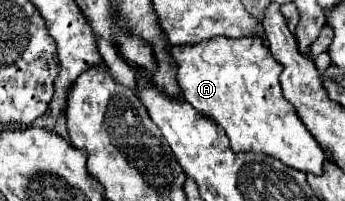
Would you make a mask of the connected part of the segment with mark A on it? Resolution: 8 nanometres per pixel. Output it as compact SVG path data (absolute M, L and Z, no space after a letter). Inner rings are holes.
M213 38L205 40L195 46L171 46L171 54L177 62L177 82L185 94L185 100L205 118L213 120L217 126L223 126L225 134L231 140L231 148L237 152L263 152L277 160L281 160L285 166L311 172L319 176L323 172L323 164L327 160L327 154L317 144L317 140L305 130L303 122L297 118L297 112L293 106L285 100L279 74L281 64L271 56L271 50L259 40L259 38Z

